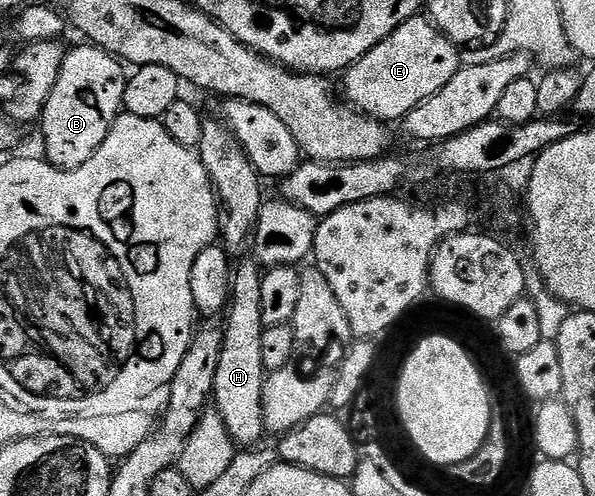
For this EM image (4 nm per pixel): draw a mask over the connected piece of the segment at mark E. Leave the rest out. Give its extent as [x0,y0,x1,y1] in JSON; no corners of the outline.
[345,19,460,122]

